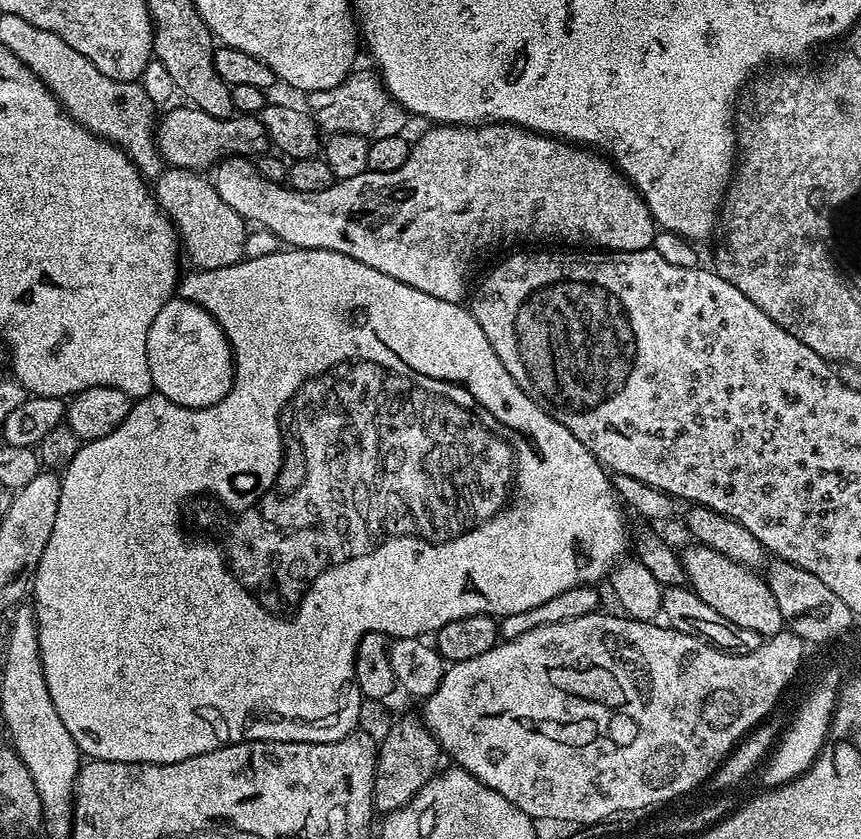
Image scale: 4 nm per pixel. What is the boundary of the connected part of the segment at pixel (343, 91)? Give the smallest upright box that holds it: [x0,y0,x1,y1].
[307,69,406,140]

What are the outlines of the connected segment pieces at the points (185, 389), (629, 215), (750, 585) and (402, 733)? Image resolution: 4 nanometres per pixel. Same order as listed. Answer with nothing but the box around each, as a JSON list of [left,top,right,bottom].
[[145,296,236,409],[212,122,658,303],[682,542,785,638],[373,717,441,814]]

